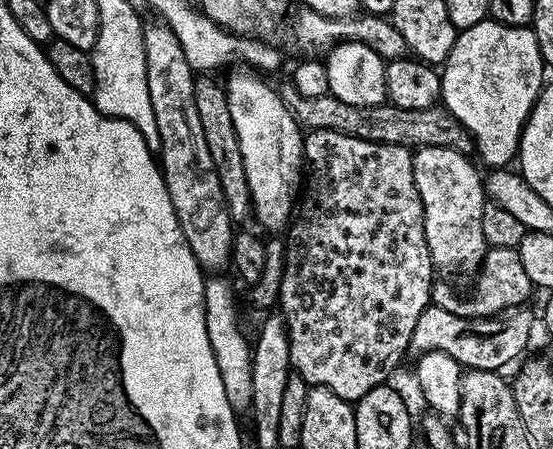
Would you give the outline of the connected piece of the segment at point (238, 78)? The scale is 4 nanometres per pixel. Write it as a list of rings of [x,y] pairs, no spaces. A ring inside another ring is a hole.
[[[250,68],[239,69],[230,79],[225,79],[224,85],[228,112],[232,112],[232,124],[236,124],[236,136],[240,140],[240,156],[244,156],[244,176],[248,176],[254,205],[252,214],[264,229],[285,231],[292,221],[304,182],[304,130],[281,93],[273,90],[261,73]]]

